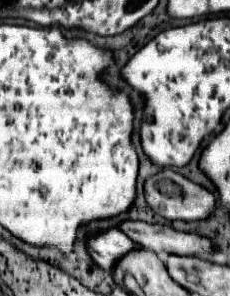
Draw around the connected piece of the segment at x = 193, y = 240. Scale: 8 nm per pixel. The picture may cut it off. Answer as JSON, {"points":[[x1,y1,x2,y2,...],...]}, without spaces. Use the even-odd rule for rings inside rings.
{"points":[[125,219,119,223,119,229,137,245,151,249,159,255,209,255,211,241,193,233,181,233,169,225,149,225,145,221]]}

